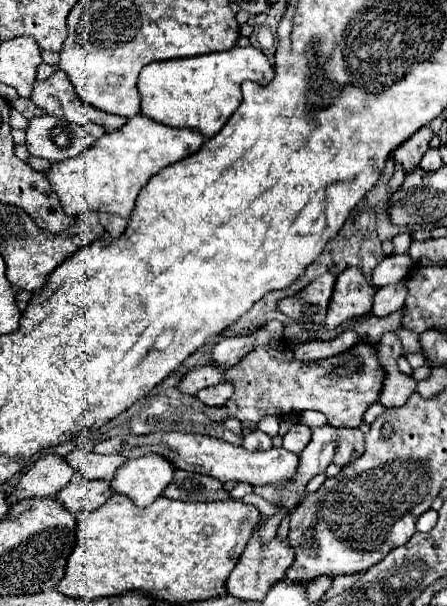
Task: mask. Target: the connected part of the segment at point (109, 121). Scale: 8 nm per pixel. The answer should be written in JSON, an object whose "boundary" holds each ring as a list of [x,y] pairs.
{"boundary":[[[57,70],[47,80],[35,82],[31,100],[35,102],[35,106],[43,108],[49,116],[63,118],[63,120],[75,122],[75,124],[89,122],[89,124],[99,124],[105,130],[117,130],[127,120],[127,118],[121,118],[115,114],[101,112],[101,110],[89,106],[87,102],[81,102],[79,94],[75,92],[73,84],[69,82],[69,78],[63,70]]]}

